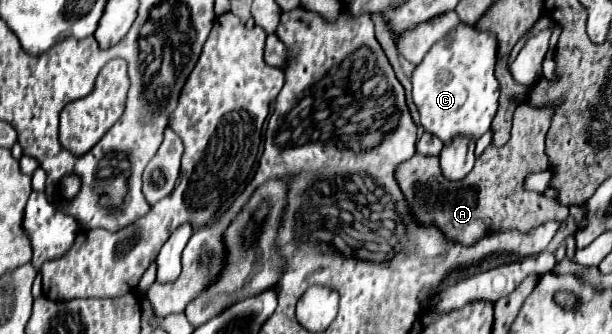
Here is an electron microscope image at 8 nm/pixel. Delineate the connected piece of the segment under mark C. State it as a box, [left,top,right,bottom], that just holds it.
[413,24,499,142]

